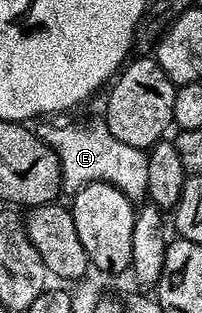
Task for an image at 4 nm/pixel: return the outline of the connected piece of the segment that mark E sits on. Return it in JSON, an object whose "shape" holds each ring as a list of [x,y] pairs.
{"shape":[[[42,120],[34,126],[34,133],[41,142],[47,143],[55,151],[60,161],[62,190],[75,194],[91,182],[107,182],[117,187],[132,201],[142,200],[147,187],[148,154],[139,148],[130,147],[112,135],[104,120],[89,125],[55,125],[50,120]]]}

